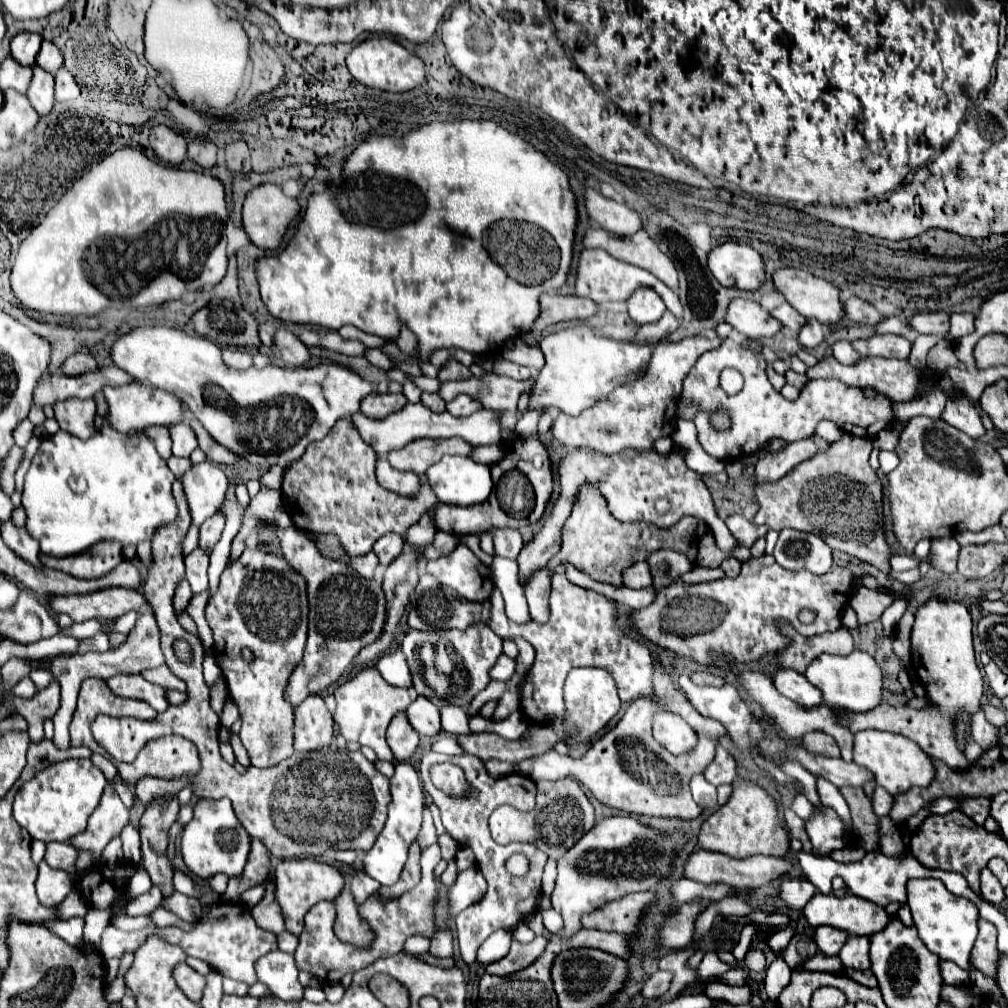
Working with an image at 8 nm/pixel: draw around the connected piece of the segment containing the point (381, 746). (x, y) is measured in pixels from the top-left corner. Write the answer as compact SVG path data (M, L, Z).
M375 666L363 668L361 672L353 674L341 688L337 688L337 692L335 692L337 710L333 714L333 720L339 726L339 732L347 740L373 748L379 760L393 762L395 758L393 758L391 748L385 742L385 730L387 730L391 718L395 716L395 712L405 710L415 698L417 698L415 688L399 688L399 686L389 684Z

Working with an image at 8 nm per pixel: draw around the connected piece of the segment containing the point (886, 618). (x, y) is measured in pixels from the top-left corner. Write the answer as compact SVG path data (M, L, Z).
M897 599L892 606L887 608L887 610L881 616L881 622L883 625L883 637L892 637L894 629L898 621L903 616L907 607L907 599Z

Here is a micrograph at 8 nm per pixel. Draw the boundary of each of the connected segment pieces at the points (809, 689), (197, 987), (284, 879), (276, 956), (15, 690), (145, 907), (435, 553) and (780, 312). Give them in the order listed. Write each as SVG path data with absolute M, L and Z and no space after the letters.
M781 668L781 670L777 670L771 678L773 678L775 688L777 688L783 696L795 700L797 704L817 706L817 704L821 704L821 700L823 700L823 698L819 696L819 690L817 690L803 674L795 672L795 670L791 670L791 668Z
M179 964L175 968L175 980L179 982L179 988L185 992L185 996L189 1000L193 1000L193 1002L201 1000L203 988L205 988L205 976L201 976L199 972L195 972L187 964Z
M283 860L275 868L275 900L281 906L283 918L285 918L285 930L299 936L303 930L303 916L305 912L315 906L321 900L335 900L339 892L343 890L343 876L337 868L317 862L317 860Z
M273 950L267 956L259 958L257 976L263 984L269 986L271 994L285 1000L303 1000L303 986L297 980L297 966L293 954L285 954L281 950Z
M27 676L27 678L19 680L19 682L11 688L11 694L21 696L21 698L33 698L33 696L37 694L37 686L35 686L35 684L29 680L29 676Z
M153 886L147 894L131 900L127 904L127 916L143 916L143 914L151 914L153 910L157 910L159 904L161 904L161 898L159 896L153 896L153 894L161 894L159 888Z
M441 530L441 532L435 536L433 544L425 548L423 558L429 560L429 558L439 558L439 556L451 554L459 544L461 544L461 534L453 534L453 532L443 532L443 530Z
M787 302L777 306L771 312L771 316L775 316L781 322L783 328L789 328L789 330L795 330L795 332L799 332L799 328L805 324L805 318L791 304L787 304Z

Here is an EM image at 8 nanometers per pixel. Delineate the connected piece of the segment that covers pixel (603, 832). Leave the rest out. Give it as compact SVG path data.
M613 816L599 820L591 832L557 860L557 882L551 902L565 920L567 930L563 934L573 936L581 928L579 918L583 912L591 912L629 892L655 888L655 884L671 872L675 848L681 844L681 838L683 832L661 836L633 818Z

